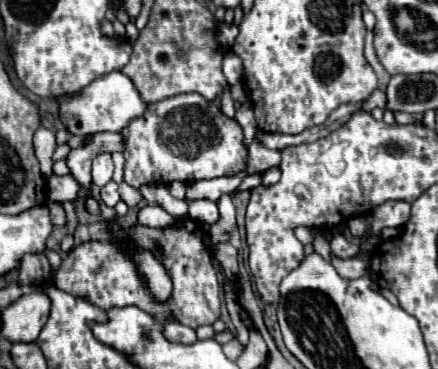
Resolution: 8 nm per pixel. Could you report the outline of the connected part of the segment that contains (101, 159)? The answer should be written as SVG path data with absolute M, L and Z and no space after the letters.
M103 152L93 160L93 184L103 188L113 176L113 160L111 154Z

